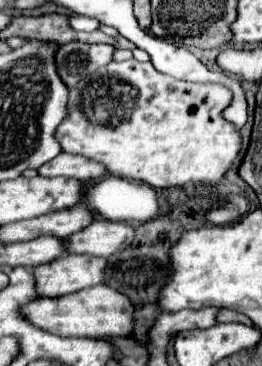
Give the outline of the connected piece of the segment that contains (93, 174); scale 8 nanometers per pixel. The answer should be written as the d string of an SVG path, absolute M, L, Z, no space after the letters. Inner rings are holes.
M61 153L55 159L47 161L43 167L37 169L39 175L43 177L73 177L79 181L93 181L101 179L105 175L111 175L107 167L101 163L95 163L91 159L85 159L83 155L71 155L71 153Z

